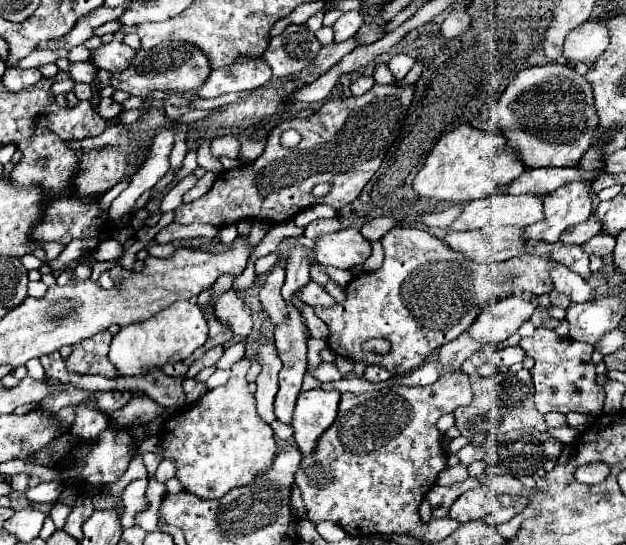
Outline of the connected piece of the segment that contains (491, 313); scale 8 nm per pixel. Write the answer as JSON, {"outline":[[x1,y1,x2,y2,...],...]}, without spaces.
{"outline":[[521,295,501,299,477,317,477,321,469,327,469,335,483,345,499,345,511,337,533,315,533,311,533,303]]}

